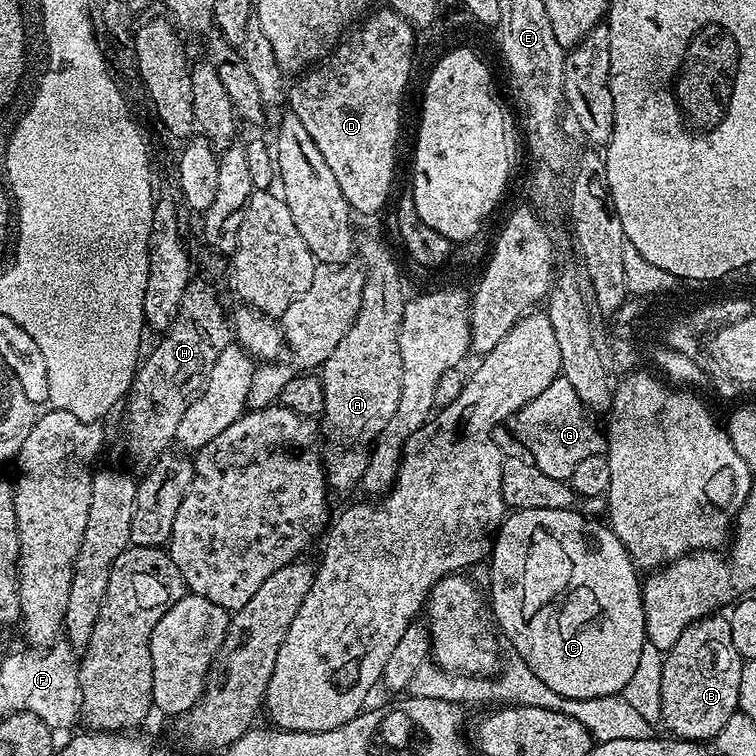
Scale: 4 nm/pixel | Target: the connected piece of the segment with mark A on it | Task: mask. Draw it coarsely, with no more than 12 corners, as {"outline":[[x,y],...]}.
{"outline":[[359,237],[362,306],[318,372],[333,493],[363,481],[402,394],[406,303]]}

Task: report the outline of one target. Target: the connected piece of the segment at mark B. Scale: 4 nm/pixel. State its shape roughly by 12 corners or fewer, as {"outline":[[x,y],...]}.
{"outline":[[727,615],[663,653],[661,721],[711,741],[740,707]]}

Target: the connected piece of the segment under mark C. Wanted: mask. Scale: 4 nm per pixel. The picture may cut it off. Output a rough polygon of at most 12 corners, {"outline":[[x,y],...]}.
{"outline":[[512,510],[503,639],[555,694],[623,693],[638,569],[607,523]]}

